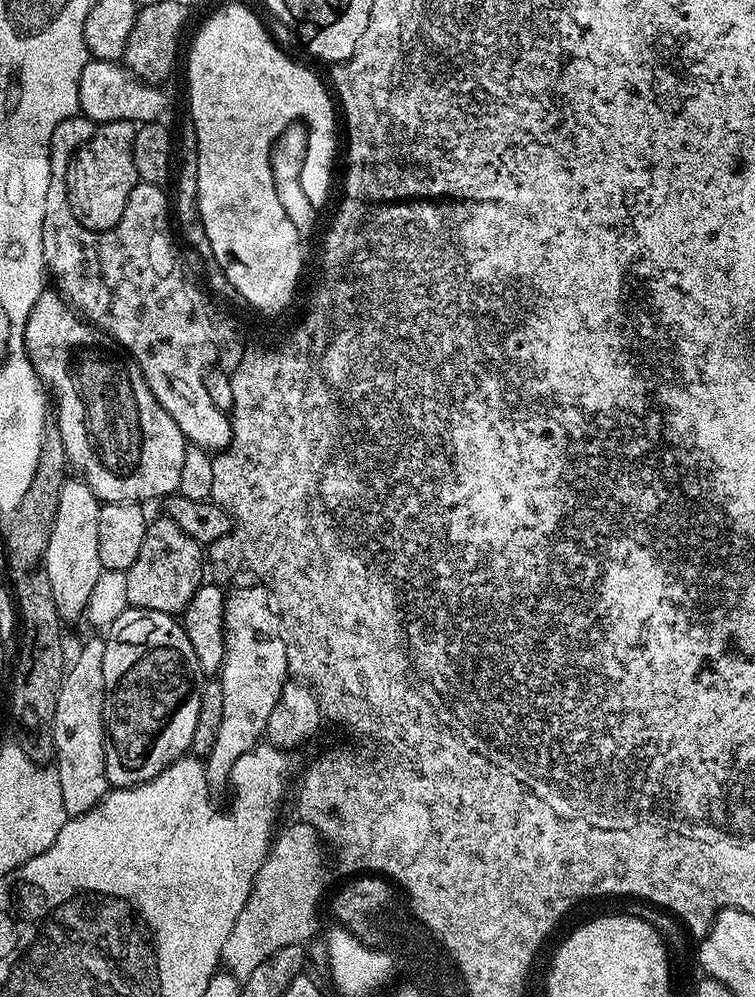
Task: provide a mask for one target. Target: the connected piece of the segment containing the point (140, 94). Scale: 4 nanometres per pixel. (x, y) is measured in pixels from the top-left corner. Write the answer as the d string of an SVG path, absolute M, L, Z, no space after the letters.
M94 60L82 70L79 79L78 102L80 112L98 126L106 122L130 120L133 122L156 122L164 112L164 91L157 85L148 85L117 61Z

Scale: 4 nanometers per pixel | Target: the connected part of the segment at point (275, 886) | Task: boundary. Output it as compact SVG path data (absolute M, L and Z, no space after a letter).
M295 823L289 828L281 827L273 839L268 857L254 878L250 898L246 898L246 906L242 906L242 914L238 914L234 930L230 930L230 938L226 938L226 946L222 946L223 967L238 981L250 978L254 969L276 951L295 944L303 945L311 941L316 932L316 915L324 896L325 849L314 826Z

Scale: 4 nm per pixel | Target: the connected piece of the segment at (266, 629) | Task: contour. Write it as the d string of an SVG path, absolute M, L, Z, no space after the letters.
M256 582L228 588L224 597L224 665L218 681L223 693L222 726L214 748L206 757L204 773L209 789L229 783L234 766L242 754L261 743L267 733L274 702L290 679L286 662L284 630L267 588Z

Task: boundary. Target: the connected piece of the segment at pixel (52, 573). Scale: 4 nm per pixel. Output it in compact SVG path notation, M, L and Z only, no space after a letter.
M68 478L62 486L57 516L54 518L44 556L54 602L57 604L57 614L64 622L85 615L90 594L102 571L98 558L98 514L101 501L96 499L85 480L75 479Z

